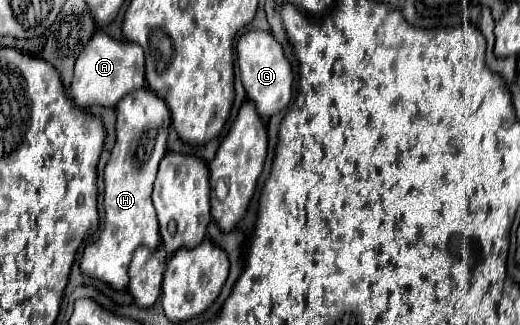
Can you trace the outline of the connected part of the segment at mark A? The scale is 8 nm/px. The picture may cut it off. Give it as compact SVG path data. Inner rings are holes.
M96 31L82 55L76 59L70 95L78 107L102 105L116 107L116 103L130 91L144 87L144 51L136 43L116 41L104 31Z

